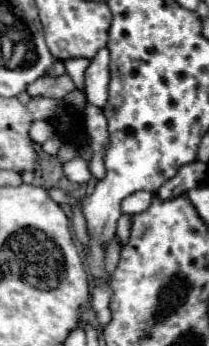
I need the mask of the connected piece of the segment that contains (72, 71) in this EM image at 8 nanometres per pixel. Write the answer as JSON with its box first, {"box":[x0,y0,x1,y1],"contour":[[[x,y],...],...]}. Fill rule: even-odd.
{"box":[65,59,89,93],"contour":[[[67,59],[67,61],[65,61],[67,73],[69,73],[69,77],[73,79],[75,87],[77,87],[81,93],[83,93],[83,73],[85,73],[87,65],[89,65],[89,59]]]}

